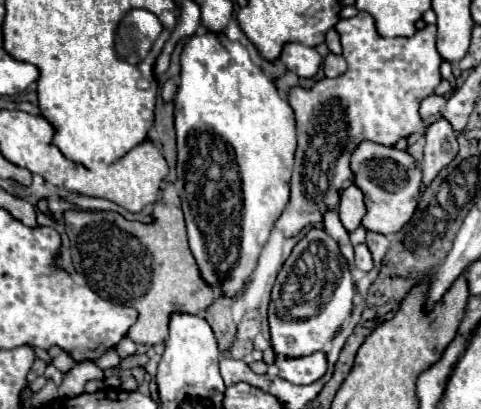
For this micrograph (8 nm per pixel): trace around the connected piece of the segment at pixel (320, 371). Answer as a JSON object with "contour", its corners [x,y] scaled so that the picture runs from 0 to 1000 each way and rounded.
{"contour":[[[669,861],[632,870],[632,880],[590,880],[578,870],[574,890],[582,900],[582,924],[607,939],[649,939],[678,910],[678,870]]]}

